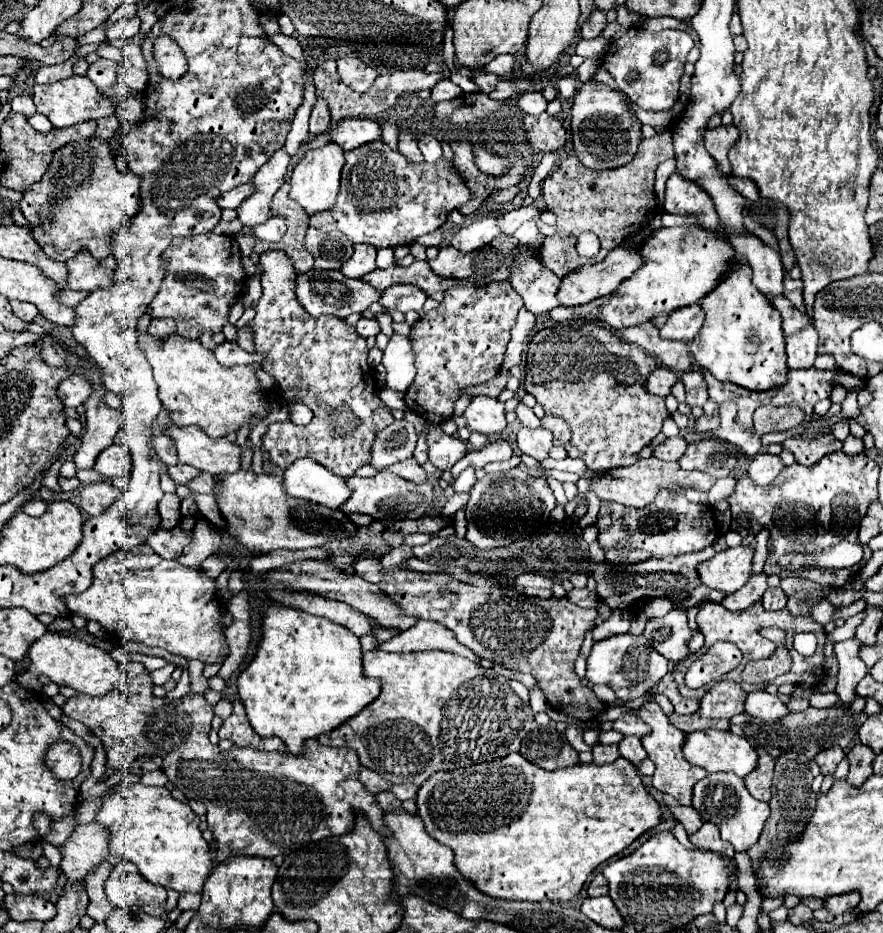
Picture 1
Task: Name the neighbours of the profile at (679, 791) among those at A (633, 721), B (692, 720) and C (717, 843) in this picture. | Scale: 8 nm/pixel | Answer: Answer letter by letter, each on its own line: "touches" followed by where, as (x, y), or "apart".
A: touches (644, 722)
B: touches (675, 725)
C: apart

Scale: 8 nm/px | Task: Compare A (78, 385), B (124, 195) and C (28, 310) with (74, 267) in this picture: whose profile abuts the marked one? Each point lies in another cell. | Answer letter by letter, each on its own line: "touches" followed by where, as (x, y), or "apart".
A: apart
B: touches (82, 250)
C: apart

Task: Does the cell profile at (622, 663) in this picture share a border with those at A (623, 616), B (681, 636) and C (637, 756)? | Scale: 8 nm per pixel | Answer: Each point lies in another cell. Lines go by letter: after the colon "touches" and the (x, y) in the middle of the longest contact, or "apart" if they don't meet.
A: touches (611, 636)
B: touches (657, 651)
C: apart

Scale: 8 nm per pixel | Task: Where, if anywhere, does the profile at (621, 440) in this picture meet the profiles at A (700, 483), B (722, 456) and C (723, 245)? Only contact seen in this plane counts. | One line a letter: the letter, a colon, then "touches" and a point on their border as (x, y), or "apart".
A: touches (618, 467)
B: apart
C: touches (600, 323)

